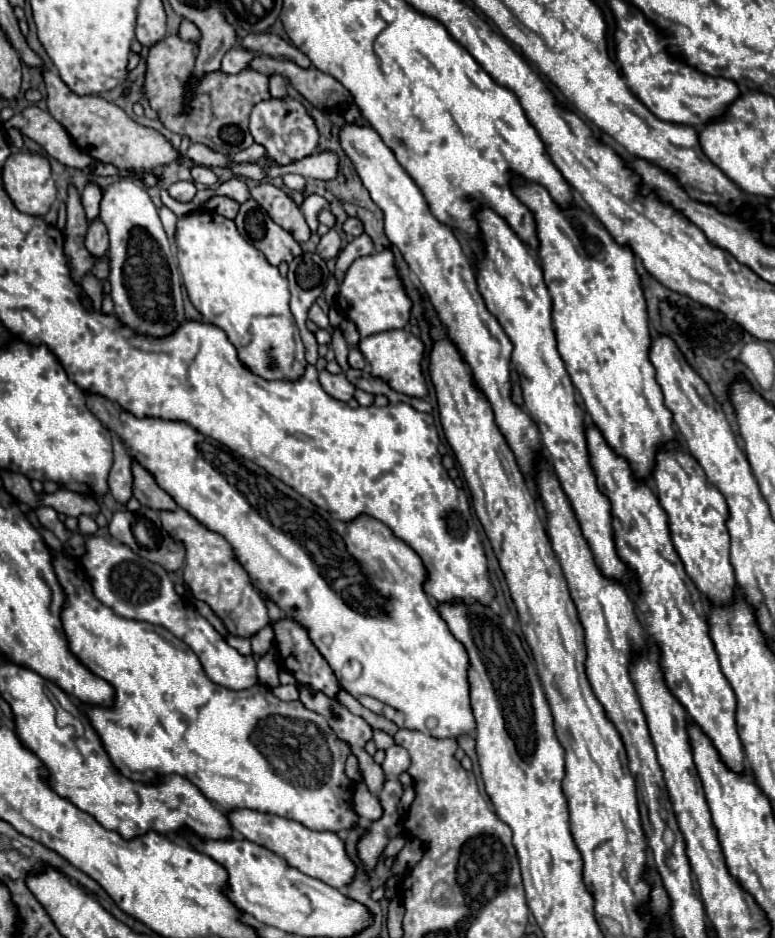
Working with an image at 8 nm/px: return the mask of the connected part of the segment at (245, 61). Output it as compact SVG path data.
M233 47L233 49L229 49L227 55L223 57L221 71L223 71L223 73L239 73L239 71L243 71L243 69L249 65L249 61L251 61L253 57L255 57L253 53L245 51L245 49L241 49L241 47Z

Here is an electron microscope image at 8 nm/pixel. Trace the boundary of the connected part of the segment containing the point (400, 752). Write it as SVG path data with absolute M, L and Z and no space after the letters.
M393 745L389 749L385 750L385 761L383 761L383 771L385 775L401 775L409 769L411 765L411 759L409 759L409 753L405 749L401 749L399 745Z

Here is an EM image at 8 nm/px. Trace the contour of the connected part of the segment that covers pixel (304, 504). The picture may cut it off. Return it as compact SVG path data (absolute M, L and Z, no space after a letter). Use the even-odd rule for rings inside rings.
M87 395L87 405L89 405L91 413L97 419L101 419L109 429L117 431L117 435L127 443L131 457L137 459L149 473L153 473L155 481L179 503L179 507L183 507L185 511L193 513L193 517L197 517L197 521L201 521L207 529L213 529L215 533L221 533L233 545L233 551L237 553L237 559L241 561L241 565L249 573L253 585L261 593L265 593L269 599L273 599L277 603L277 607L283 611L285 617L293 617L295 621L301 621L301 625L307 627L311 641L315 643L315 647L319 649L319 653L327 659L327 663L331 665L331 669L337 673L341 687L347 693L351 693L359 703L363 703L363 707L371 709L377 715L383 715L385 719L391 719L401 729L415 729L415 731L421 731L421 733L431 735L431 737L437 737L437 739L461 737L461 735L469 735L471 731L475 731L475 717L473 717L471 701L469 701L471 685L469 685L469 677L467 677L467 673L469 673L469 655L467 655L467 649L465 649L463 643L459 643L453 637L453 633L449 631L447 623L441 619L437 607L431 603L429 595L425 593L423 585L427 581L427 569L425 569L421 557L407 543L403 543L401 539L393 537L393 533L381 521L377 521L373 517L367 517L367 515L357 517L353 523L343 523L343 521L331 519L331 515L327 511L315 507L309 499L303 499L297 491L293 491L291 487L287 487L283 481L271 477L261 467L257 467L253 461L243 459L239 453L231 453L231 449L227 449L225 445L217 443L215 439L201 435L199 431L195 431L187 423L181 423L181 421L163 421L163 419L137 419L131 413L123 411L117 403L113 403L113 401L109 401L109 399L101 397L101 395ZM347 659L357 659L363 665L363 673L361 673L361 677L357 681L345 681L341 677L341 667L345 665Z

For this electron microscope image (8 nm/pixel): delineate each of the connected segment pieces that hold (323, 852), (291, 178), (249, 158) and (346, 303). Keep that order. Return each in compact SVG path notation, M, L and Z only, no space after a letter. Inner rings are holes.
M231 809L227 813L227 819L229 819L231 827L237 833L241 833L245 839L281 855L291 867L295 867L301 873L315 877L315 879L319 879L319 881L323 881L335 889L345 887L355 875L355 865L347 857L345 845L337 833L313 831L313 829L307 829L305 825L301 825L297 821L285 819L279 815L271 815L271 813L253 811L253 809Z
M297 173L285 175L283 181L285 181L285 185L287 185L291 191L299 191L299 193L305 191L305 177L301 177L301 175L297 175Z
M253 143L249 149L243 149L235 157L231 157L231 163L257 163L263 155L265 155L265 149L261 149L261 145L257 145L257 143Z
M389 249L353 261L353 265L345 275L345 281L341 283L339 295L341 295L339 299L341 313L357 325L361 337L369 337L381 331L401 329L409 321L411 301L401 287L397 269L393 265L393 253Z

